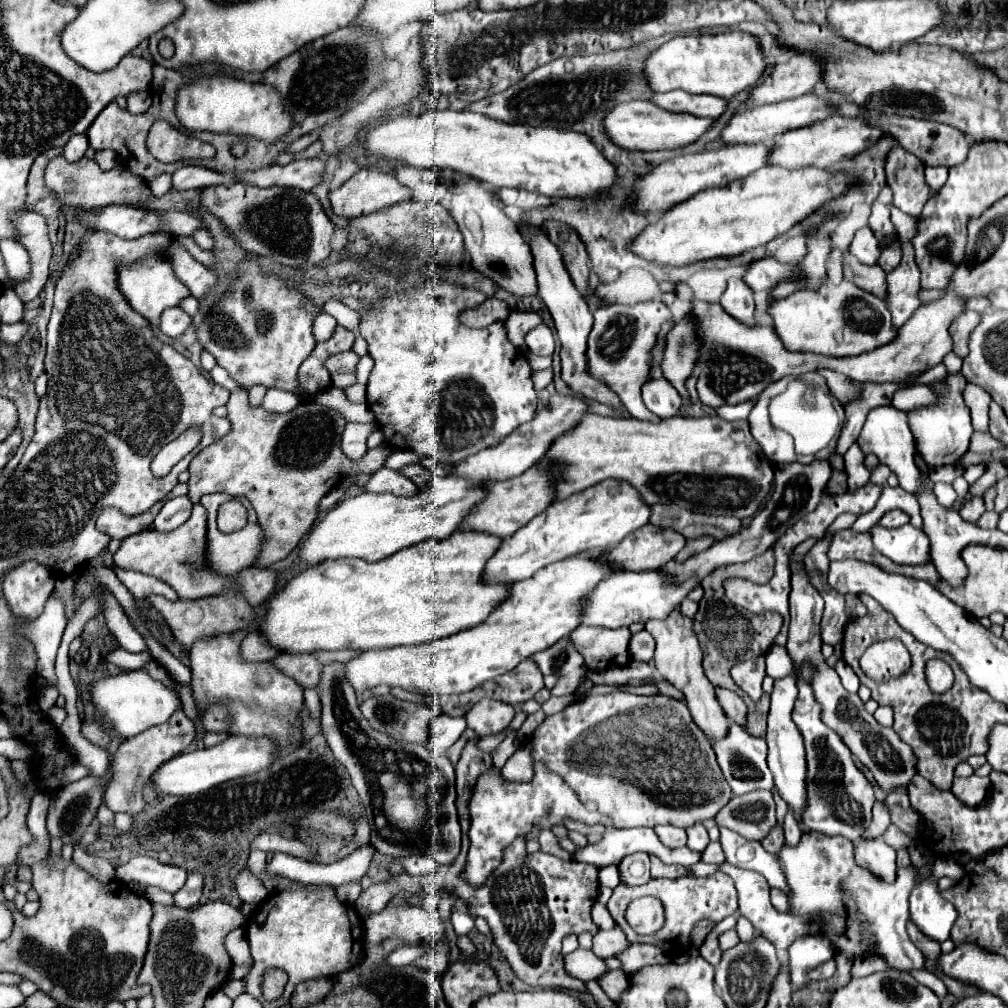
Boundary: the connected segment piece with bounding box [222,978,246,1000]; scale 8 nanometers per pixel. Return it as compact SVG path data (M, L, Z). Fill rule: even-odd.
M244 978L242 980L234 980L234 982L228 982L228 984L224 984L222 986L222 990L234 1000L234 998L238 998L240 994L244 994L246 992L246 988L244 988Z

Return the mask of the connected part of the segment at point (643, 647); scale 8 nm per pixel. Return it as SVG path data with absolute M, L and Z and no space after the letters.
M638 632L638 634L632 634L628 645L628 651L630 658L638 662L650 662L654 656L655 641L646 632Z

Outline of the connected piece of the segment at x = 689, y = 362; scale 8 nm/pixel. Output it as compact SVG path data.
M686 318L680 320L666 336L662 374L680 392L684 406L690 404L688 392L684 388L684 380L690 376L690 372L698 360L698 346L700 344L696 340L696 330L690 324L690 320L686 320Z

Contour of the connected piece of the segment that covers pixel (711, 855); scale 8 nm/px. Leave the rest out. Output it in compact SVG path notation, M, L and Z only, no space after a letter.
M710 842L710 844L706 846L706 850L702 852L702 862L720 864L722 860L724 860L724 856L722 856L722 846L720 846L720 842Z

